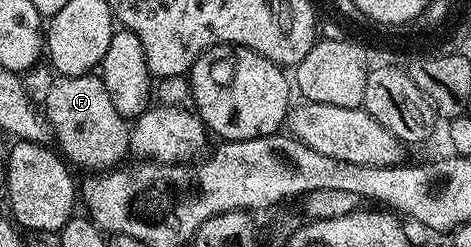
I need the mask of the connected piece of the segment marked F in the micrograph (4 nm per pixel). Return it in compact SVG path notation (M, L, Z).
M98 74L55 77L45 102L45 114L51 122L54 142L59 142L58 150L76 168L88 167L86 170L91 173L115 169L131 151L132 128L113 105L109 90Z

